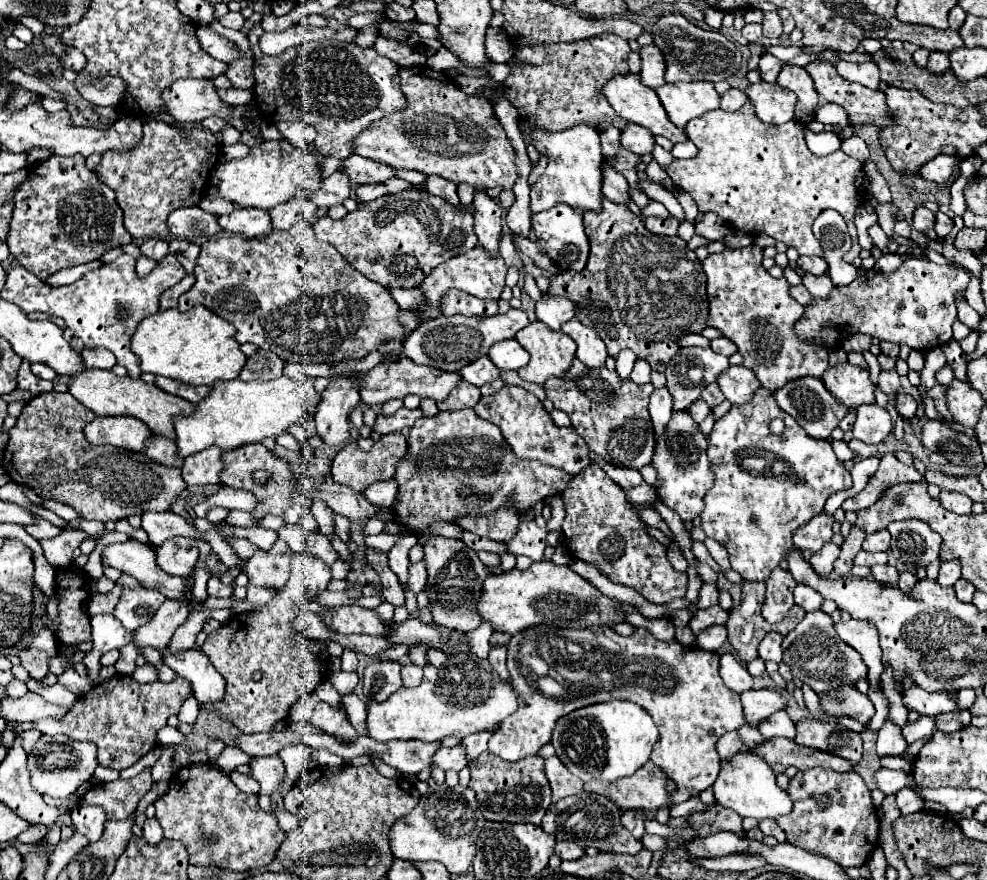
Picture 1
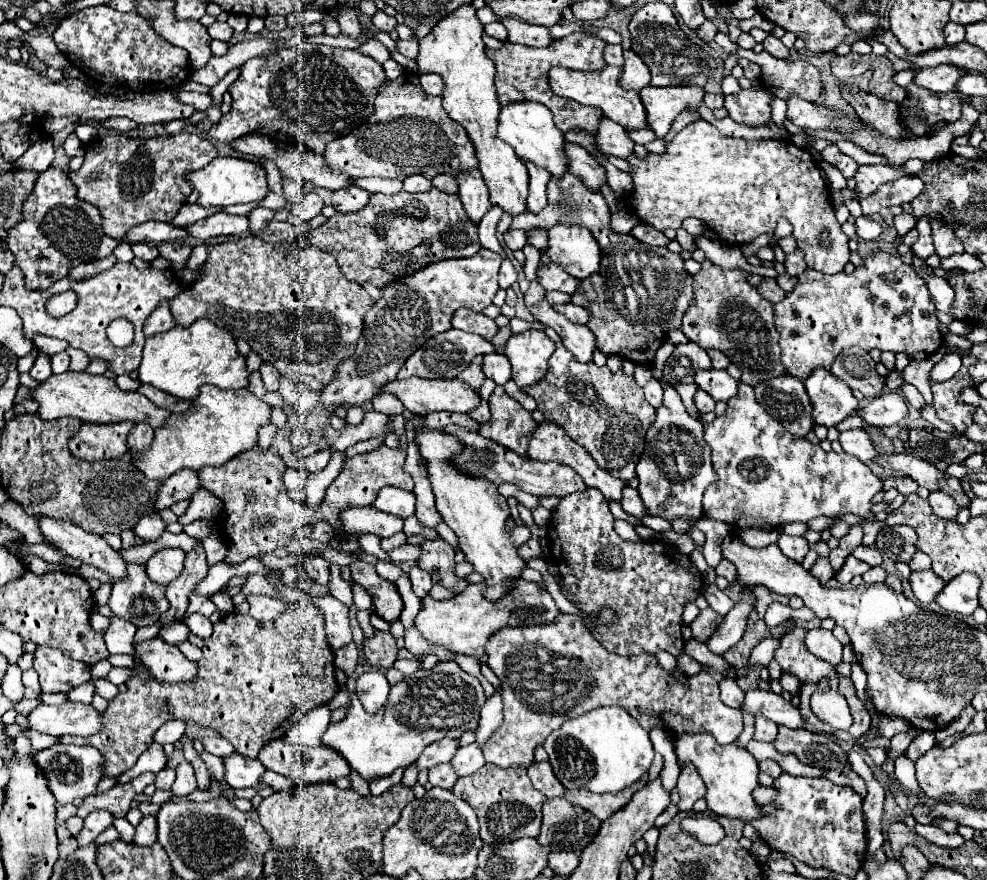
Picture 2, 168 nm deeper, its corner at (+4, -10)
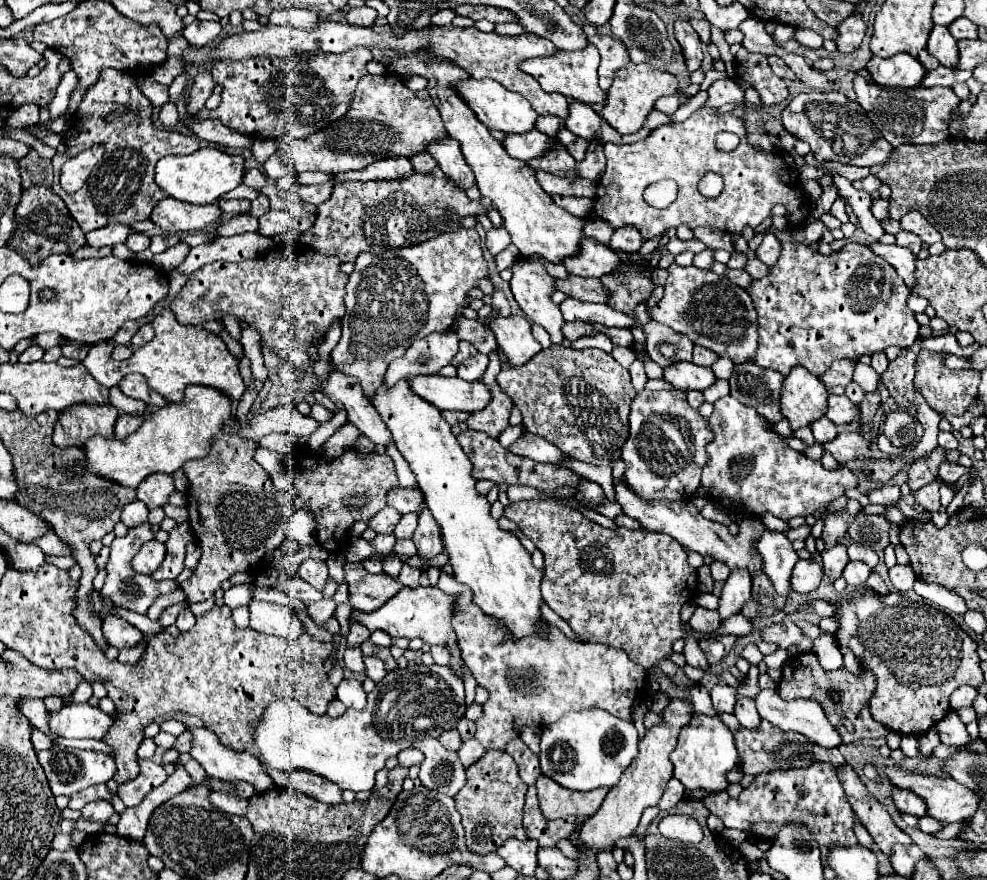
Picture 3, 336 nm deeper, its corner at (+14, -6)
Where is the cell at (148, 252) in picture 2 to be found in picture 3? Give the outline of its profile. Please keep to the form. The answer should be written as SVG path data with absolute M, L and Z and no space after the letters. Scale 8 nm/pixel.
M130 234L128 240L126 240L126 246L132 250L132 252L142 252L150 246L150 238L146 234Z

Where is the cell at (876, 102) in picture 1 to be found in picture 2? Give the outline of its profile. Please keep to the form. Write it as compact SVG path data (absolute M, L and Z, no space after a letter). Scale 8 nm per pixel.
M760 52L756 64L762 68L762 86L782 100L786 100L790 94L798 94L808 102L818 102L824 92L820 70L810 62L786 62L768 52Z

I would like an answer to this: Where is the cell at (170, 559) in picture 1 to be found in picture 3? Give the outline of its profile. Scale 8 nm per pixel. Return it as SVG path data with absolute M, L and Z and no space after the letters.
M150 540L150 542L142 544L138 554L134 556L132 568L140 574L152 574L162 564L164 556L166 556L166 546L158 540Z

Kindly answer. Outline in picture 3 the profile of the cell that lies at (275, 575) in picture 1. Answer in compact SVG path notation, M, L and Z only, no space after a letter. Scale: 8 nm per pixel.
M258 600L250 602L250 628L286 640L298 640L304 632L302 622L292 608Z

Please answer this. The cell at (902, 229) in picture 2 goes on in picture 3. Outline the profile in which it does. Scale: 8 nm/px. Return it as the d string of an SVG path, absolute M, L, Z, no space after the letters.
M874 198L870 210L872 210L872 214L876 216L876 220L884 220L884 218L888 218L888 200Z

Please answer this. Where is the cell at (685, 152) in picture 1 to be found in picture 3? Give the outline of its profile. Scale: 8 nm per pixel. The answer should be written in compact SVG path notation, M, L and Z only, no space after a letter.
M724 78L724 80L716 80L710 88L708 88L708 102L704 106L714 106L720 108L724 104L742 104L744 102L744 92L740 90L740 86L732 80L732 78Z

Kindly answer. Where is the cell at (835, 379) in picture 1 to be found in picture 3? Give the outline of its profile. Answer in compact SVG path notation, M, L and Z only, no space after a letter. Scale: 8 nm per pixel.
M792 368L782 382L782 416L788 420L792 430L808 426L826 412L828 390L818 376L806 368Z

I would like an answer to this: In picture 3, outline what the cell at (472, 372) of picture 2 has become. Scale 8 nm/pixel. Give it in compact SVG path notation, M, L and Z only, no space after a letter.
M460 340L460 344L458 344L458 354L454 356L454 360L452 360L452 366L460 366L466 358L470 358L470 356L474 356L478 350L470 344L470 342L464 342L464 340Z

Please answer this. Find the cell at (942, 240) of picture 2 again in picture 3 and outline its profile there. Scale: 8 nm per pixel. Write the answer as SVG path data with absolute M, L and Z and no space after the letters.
M912 210L904 218L900 218L900 228L908 230L912 234L918 234L922 238L922 242L926 242L926 244L934 244L934 242L942 240L938 236L938 232L926 222L926 218L920 212L916 212L916 210Z

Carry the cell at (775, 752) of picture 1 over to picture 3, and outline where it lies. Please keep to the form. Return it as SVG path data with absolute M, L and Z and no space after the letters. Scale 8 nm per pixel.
M838 766L838 778L846 790L848 802L852 810L860 816L862 824L878 844L882 852L888 852L894 844L910 846L912 840L908 834L904 834L890 818L890 814L884 810L884 806L866 790L866 786L860 782L856 772L850 766Z

